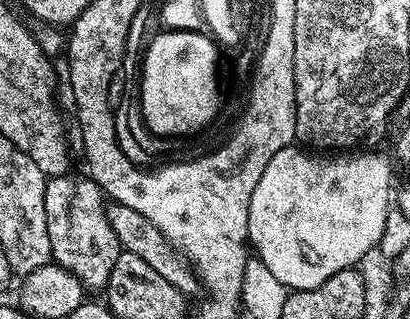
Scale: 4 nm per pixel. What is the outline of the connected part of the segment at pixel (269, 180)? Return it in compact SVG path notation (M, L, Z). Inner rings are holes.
M300 146L278 150L266 170L262 170L254 194L250 194L248 242L251 251L289 290L322 286L322 282L338 274L338 270L357 267L366 250L379 245L386 226L390 197L394 192L393 161L389 160L379 156L376 150L352 150L347 154L313 154Z

